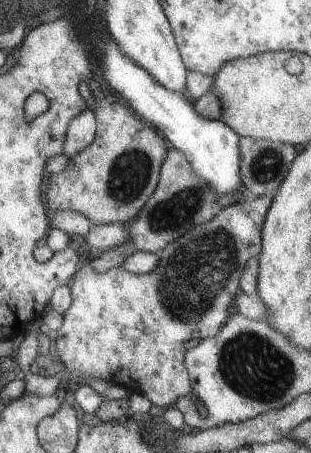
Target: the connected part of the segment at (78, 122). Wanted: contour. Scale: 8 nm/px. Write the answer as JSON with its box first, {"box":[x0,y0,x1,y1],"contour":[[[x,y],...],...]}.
{"box":[62,108,95,159],"contour":[[[87,108],[69,120],[62,147],[62,153],[67,156],[67,159],[73,158],[75,154],[79,154],[83,148],[91,144],[95,138],[95,129],[94,113]]]}

